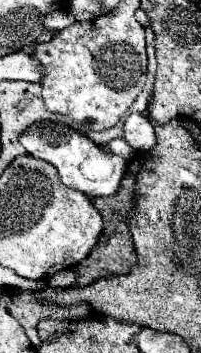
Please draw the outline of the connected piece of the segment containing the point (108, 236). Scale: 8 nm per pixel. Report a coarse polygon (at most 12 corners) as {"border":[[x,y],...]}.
{"border":[[131,165],[115,195],[93,197],[103,233],[73,267],[73,287],[125,275],[137,261],[127,213],[135,197]]}

